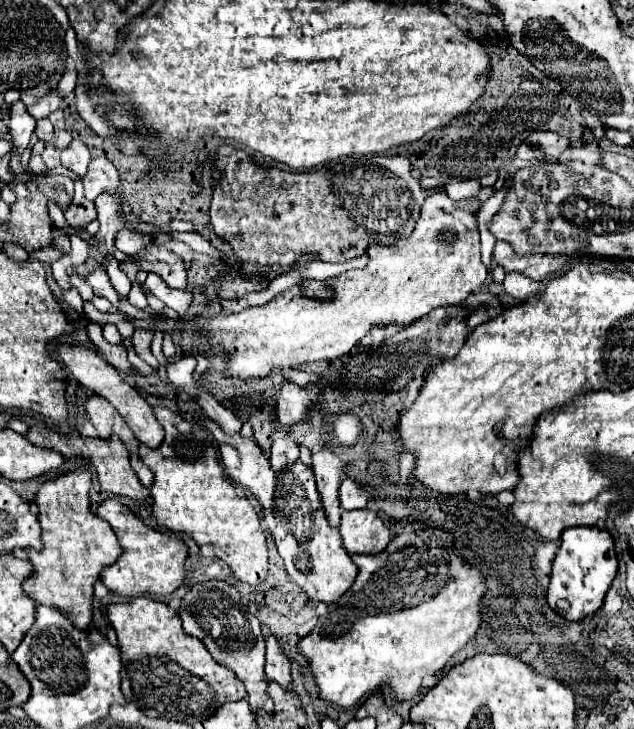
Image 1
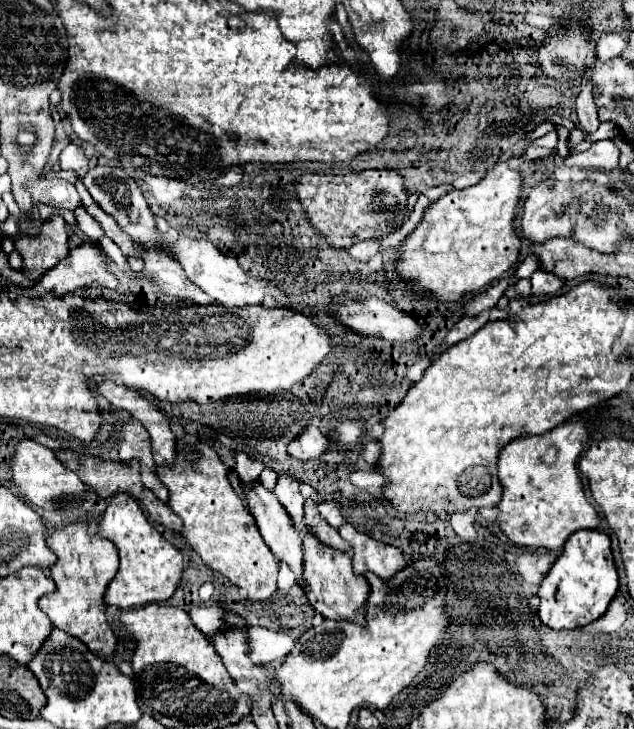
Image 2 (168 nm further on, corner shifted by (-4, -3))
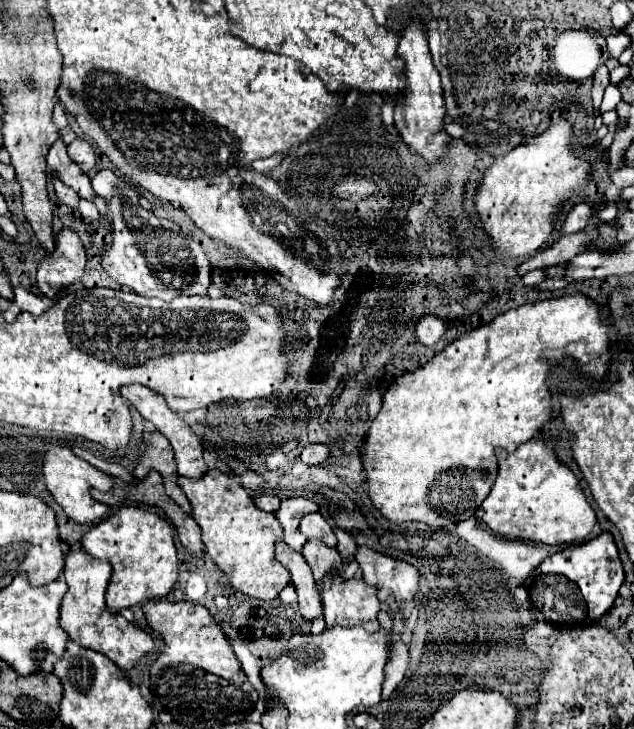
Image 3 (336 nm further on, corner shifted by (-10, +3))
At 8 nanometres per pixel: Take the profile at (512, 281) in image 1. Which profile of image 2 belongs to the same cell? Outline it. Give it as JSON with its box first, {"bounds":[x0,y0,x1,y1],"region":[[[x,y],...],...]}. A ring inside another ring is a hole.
{"bounds":[530,270,564,294],"region":[[[536,270],[530,276],[530,282],[532,282],[532,294],[556,294],[564,286],[560,278],[542,270]]]}

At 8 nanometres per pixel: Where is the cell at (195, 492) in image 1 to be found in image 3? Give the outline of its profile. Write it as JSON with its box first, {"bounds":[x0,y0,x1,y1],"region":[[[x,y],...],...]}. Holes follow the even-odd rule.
{"bounds":[178,468,290,600],"region":[[[210,468],[202,480],[178,478],[178,484],[192,504],[192,518],[202,528],[206,554],[210,550],[208,556],[224,574],[228,574],[230,586],[258,600],[274,600],[282,588],[290,584],[288,570],[276,560],[274,554],[276,542],[280,542],[284,534],[278,518],[258,510],[254,498],[226,478],[218,468]]]}

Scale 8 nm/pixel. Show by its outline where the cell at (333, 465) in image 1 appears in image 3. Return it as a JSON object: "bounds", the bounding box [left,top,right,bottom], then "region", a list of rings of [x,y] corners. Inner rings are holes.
{"bounds":[302,540,358,588],"region":[[[308,540],[302,550],[302,556],[308,562],[308,566],[312,568],[312,574],[314,574],[318,588],[322,588],[322,578],[328,572],[338,574],[342,580],[350,580],[354,576],[354,572],[358,570],[356,560],[344,562],[340,558],[338,550],[330,550],[322,540]]]}

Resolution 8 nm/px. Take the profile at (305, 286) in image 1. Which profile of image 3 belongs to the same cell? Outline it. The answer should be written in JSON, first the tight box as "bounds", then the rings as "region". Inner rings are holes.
{"bounds":[416,316,448,346],"region":[[[424,316],[416,324],[416,336],[424,346],[434,346],[434,344],[440,342],[446,328],[448,328],[446,320],[436,318],[436,316]]]}

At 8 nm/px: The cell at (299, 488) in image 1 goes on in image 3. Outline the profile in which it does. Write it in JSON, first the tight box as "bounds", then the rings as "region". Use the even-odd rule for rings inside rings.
{"bounds":[322,574,380,634],"region":[[[328,574],[328,578],[324,578],[322,604],[328,628],[362,626],[370,634],[380,630],[380,624],[376,620],[380,600],[376,596],[376,590],[366,582],[358,580],[342,582],[334,574]],[[330,578],[334,582],[326,582]]]}

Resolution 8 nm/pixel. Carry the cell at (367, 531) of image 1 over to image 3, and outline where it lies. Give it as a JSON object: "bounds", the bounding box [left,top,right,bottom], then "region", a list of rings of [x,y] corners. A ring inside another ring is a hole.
{"bounds":[354,548,418,624],"region":[[[358,548],[354,558],[360,564],[360,570],[364,574],[364,582],[378,590],[378,600],[382,604],[386,604],[390,610],[396,610],[400,620],[404,624],[408,624],[408,618],[412,616],[412,610],[414,610],[414,594],[418,590],[418,570],[414,566],[410,566],[408,562],[386,558],[370,548]]]}

